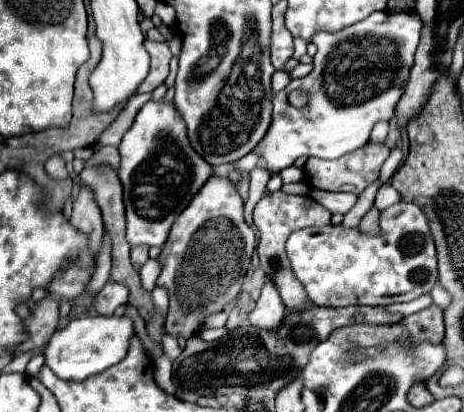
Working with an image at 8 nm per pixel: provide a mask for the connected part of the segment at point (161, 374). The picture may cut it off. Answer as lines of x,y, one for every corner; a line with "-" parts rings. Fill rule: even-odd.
160,356
158,360
154,360
154,364
156,364
156,372
154,372
154,378
156,378
156,384
162,388
162,390
166,390
168,394
174,394
176,392
176,388
174,388
174,384
172,384
172,362
166,358
166,356

